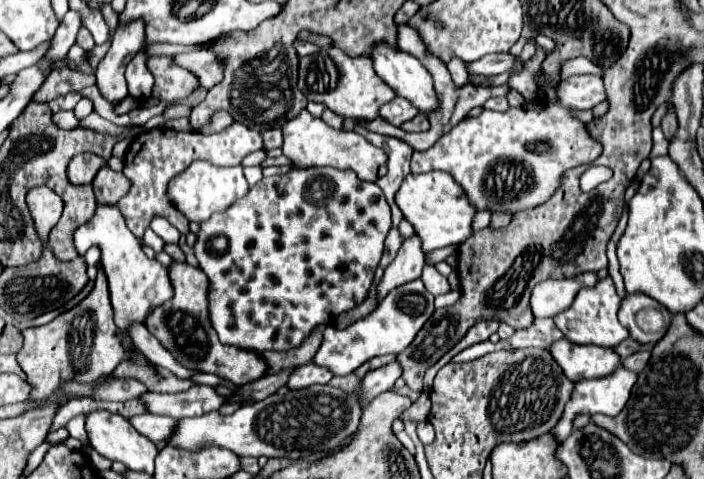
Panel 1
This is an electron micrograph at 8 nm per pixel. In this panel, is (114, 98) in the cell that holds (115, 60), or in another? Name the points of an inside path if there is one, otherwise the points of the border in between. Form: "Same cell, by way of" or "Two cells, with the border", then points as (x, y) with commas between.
Same cell, by way of (110, 91)

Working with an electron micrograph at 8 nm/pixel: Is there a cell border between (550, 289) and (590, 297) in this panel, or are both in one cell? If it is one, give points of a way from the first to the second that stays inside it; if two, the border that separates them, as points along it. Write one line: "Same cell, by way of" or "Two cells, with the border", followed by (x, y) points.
Two cells, with the border (553, 318), (559, 312), (563, 312), (563, 310), (567, 310), (571, 306), (581, 288), (593, 287), (598, 279)

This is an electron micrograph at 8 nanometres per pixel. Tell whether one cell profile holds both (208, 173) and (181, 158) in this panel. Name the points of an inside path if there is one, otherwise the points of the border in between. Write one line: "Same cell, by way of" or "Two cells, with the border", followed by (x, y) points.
Two cells, with the border (190, 223), (189, 220), (184, 219), (184, 216), (167, 198), (167, 188), (171, 180), (197, 160), (212, 162), (222, 167), (241, 165)

